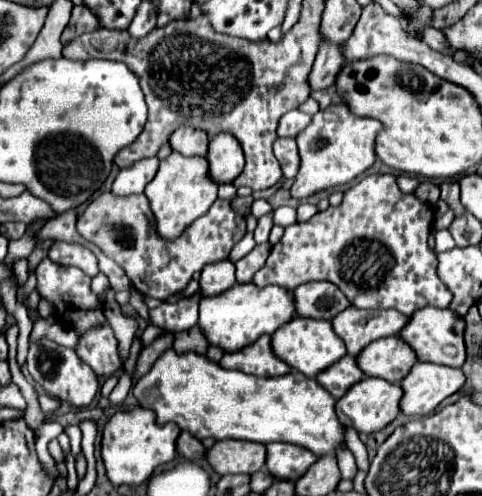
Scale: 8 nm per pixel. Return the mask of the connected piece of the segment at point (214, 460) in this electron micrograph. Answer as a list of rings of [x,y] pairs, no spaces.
[[[220,440],[208,450],[210,466],[220,474],[254,474],[266,468],[266,444]]]

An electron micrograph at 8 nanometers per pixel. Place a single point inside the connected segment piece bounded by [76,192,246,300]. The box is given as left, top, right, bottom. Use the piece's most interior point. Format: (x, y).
(122, 228)

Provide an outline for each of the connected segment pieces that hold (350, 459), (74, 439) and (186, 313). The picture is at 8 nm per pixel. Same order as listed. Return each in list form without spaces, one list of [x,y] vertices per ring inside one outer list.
[[[340,446],[336,458],[338,458],[338,466],[340,466],[340,472],[342,472],[342,478],[354,478],[354,474],[356,474],[354,454],[348,448]]]
[[[69,426],[65,429],[66,434],[70,439],[70,451],[74,457],[76,457],[82,450],[82,432],[79,426]]]
[[[198,292],[188,298],[178,298],[170,304],[164,302],[162,306],[152,308],[148,312],[148,322],[152,326],[172,330],[172,332],[188,330],[198,322],[198,302],[200,302]]]

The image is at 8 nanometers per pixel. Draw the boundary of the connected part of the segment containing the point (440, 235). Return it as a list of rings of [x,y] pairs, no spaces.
[[[438,230],[434,236],[436,236],[436,252],[446,252],[446,250],[450,250],[454,246],[452,244],[454,240],[452,240],[448,230]]]

